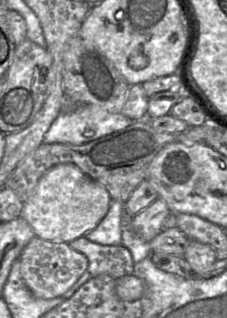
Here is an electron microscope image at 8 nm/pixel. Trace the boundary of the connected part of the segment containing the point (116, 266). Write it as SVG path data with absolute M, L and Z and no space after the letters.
M80 237L69 245L87 257L88 267L79 280L62 295L63 300L71 298L84 283L100 275L109 275L119 279L134 273L134 258L123 245L101 245L85 237Z

